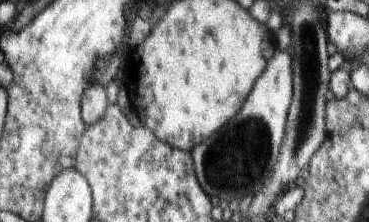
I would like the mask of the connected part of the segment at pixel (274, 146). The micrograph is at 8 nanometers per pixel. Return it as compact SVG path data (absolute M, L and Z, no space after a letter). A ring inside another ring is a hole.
M276 50L255 81L255 87L241 110L228 124L193 147L190 155L195 177L205 194L215 193L230 202L239 202L249 194L259 193L271 178L284 139L293 94L291 65L289 52Z

